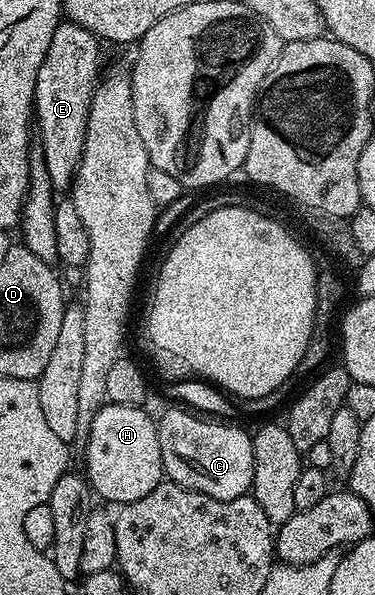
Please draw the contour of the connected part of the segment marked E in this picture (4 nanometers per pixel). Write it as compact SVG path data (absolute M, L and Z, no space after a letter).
M63 20L56 27L56 31L52 35L52 43L48 43L48 55L44 55L44 63L40 63L40 71L36 71L36 87L34 88L34 117L36 118L36 137L40 142L40 148L44 155L44 163L46 164L46 170L48 171L48 179L52 183L52 187L55 191L62 191L62 189L69 190L74 184L74 176L78 170L78 164L82 158L82 152L84 151L84 135L88 131L88 111L90 110L90 104L94 98L95 88L100 80L100 72L98 73L98 45L100 46L100 39L92 31L88 31L84 27L80 27L76 23L72 23L68 20Z

